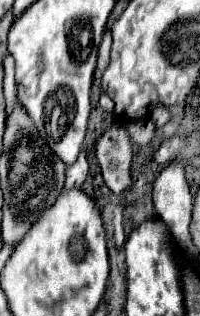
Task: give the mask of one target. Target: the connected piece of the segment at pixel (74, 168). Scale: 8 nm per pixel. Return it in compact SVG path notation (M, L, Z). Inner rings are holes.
M76 161L74 165L70 165L66 169L66 183L64 187L66 189L74 189L74 187L82 187L82 183L86 181L86 175L88 175L88 161Z

